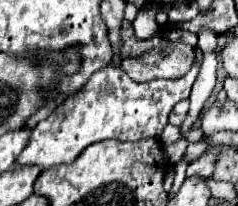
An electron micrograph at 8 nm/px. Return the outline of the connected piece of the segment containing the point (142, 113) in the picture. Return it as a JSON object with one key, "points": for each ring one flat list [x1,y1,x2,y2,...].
{"points":[[194,62,190,72,178,80,152,80,152,82,134,82,128,78,122,68,102,68,92,74,90,82,82,92,68,98,60,104,50,118,38,122,32,130,26,148,20,152,16,164,18,166,40,166,48,170,60,164,72,164,78,154,100,140,120,140,120,142,136,142,142,138,158,138,168,124,170,110,190,96,192,84,198,76,200,62]]}

